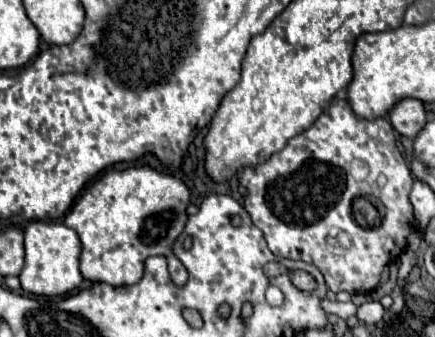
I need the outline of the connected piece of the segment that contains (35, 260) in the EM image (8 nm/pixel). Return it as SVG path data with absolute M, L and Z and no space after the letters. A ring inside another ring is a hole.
M30 222L24 230L26 264L20 272L20 284L24 292L38 296L62 296L76 290L82 284L80 272L80 252L82 244L78 234L62 222Z

